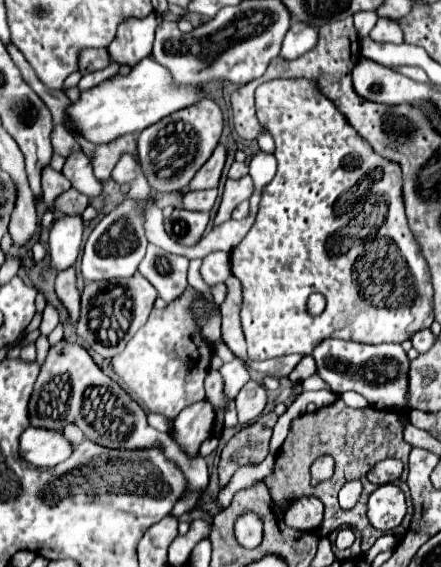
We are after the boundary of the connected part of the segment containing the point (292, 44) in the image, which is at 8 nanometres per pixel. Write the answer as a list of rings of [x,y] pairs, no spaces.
[[[294,23],[284,37],[280,55],[284,59],[296,59],[304,51],[310,51],[318,43],[318,29],[308,23]]]

